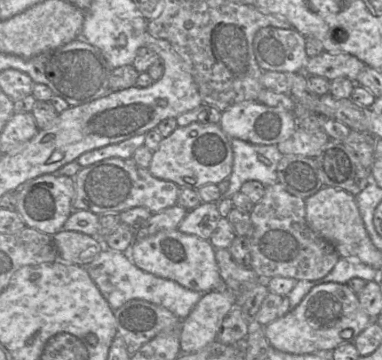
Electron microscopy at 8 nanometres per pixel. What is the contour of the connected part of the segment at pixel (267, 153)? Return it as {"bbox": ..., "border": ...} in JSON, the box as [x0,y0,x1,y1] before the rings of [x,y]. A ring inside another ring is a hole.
{"bbox":[222,138,283,197],"border":[[[230,138],[230,143],[233,150],[233,167],[228,177],[229,188],[222,197],[232,197],[250,180],[259,181],[264,186],[278,181],[277,165],[283,154],[277,145],[252,144],[237,138]]]}

